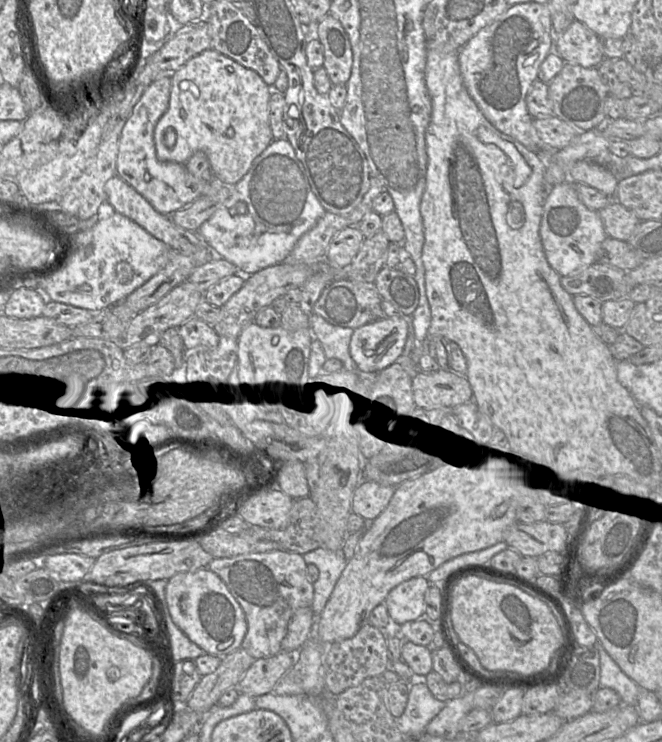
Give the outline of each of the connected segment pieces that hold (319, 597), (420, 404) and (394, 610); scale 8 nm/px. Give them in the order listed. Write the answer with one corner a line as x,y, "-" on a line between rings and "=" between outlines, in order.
319,547
302,556
307,565
313,564
319,571
318,579
313,583
314,594
311,604
315,617
318,617
347,565
347,560
342,550
331,551
325,547
=
443,369
431,374
418,371
412,377
411,393
414,408
424,411
450,412
473,400
466,376
=
416,576
394,587
383,602
390,622
402,625
423,617
425,593
429,586
430,582
426,577

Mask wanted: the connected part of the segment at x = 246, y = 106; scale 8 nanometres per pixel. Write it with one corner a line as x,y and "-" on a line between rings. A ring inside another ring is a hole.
208,49
188,60
172,74
169,106
154,128
157,159
161,162
185,164
197,151
204,152
217,182
236,184
248,172
252,162
274,140
269,123
269,86
254,70
245,68
233,59
-
167,128
176,132
176,143
168,148
163,143

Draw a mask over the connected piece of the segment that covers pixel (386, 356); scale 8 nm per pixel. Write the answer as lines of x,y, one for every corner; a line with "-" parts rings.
385,317
354,330
350,356
364,373
376,373
395,363
408,336
408,319

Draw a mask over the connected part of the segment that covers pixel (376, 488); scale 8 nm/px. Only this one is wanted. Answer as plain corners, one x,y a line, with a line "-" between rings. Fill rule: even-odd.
361,480
351,502
351,511
366,522
372,522
387,507
395,487
375,481

